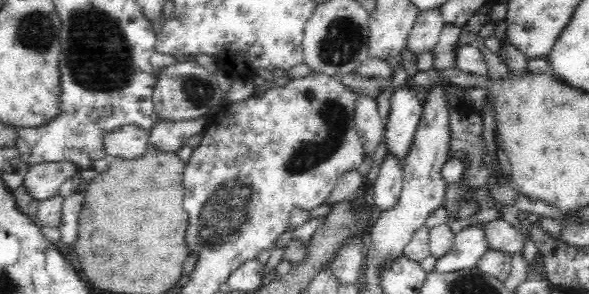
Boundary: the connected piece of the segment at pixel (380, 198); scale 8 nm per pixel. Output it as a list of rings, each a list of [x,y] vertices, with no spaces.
[[[388,148],[383,158],[377,180],[371,185],[372,200],[378,212],[387,211],[397,203],[404,180],[403,164],[389,153]]]

